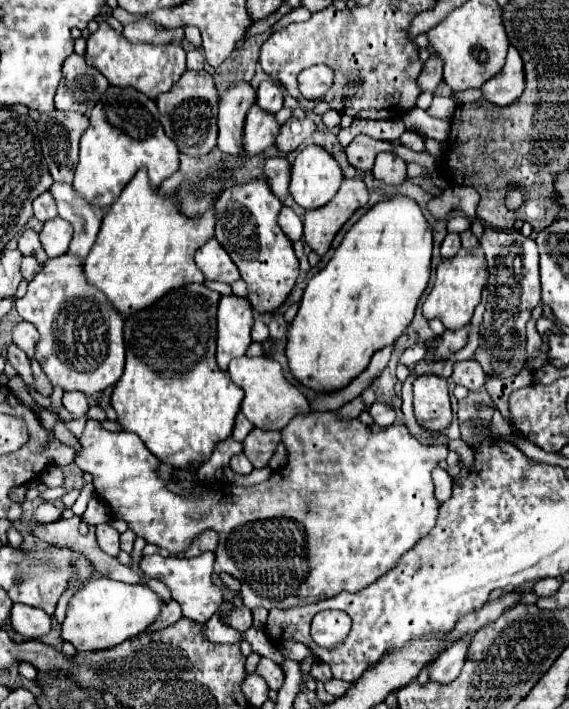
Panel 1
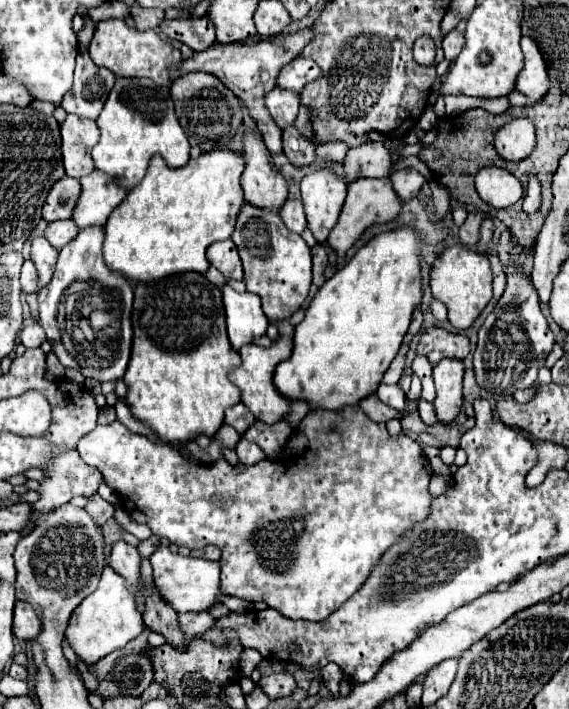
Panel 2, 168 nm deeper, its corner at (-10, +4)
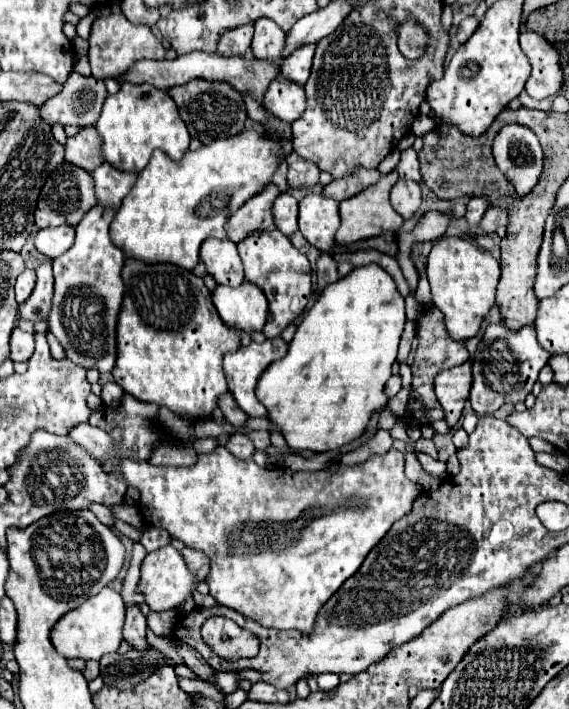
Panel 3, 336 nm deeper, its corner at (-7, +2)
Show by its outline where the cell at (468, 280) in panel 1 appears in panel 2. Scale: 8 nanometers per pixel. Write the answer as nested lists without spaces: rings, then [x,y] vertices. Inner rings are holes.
[[[458,243],[444,249],[438,255],[430,273],[430,287],[432,287],[432,295],[446,305],[448,321],[452,323],[454,329],[462,331],[472,327],[476,317],[492,299],[492,279],[494,279],[494,273],[490,269],[488,257],[468,245]]]

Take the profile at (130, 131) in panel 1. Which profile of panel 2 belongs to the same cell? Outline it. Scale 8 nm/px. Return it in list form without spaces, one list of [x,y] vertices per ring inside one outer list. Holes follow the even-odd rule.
[[[116,79],[98,117],[98,127],[100,141],[92,149],[96,169],[114,177],[124,189],[132,189],[142,181],[154,153],[160,153],[172,169],[186,165],[190,159],[190,143],[174,113],[168,87],[158,87],[150,79]]]

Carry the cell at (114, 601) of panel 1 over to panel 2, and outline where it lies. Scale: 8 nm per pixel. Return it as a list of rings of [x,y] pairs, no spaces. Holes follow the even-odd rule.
[[[106,567],[100,579],[100,585],[94,593],[90,593],[72,613],[68,629],[64,633],[68,645],[74,649],[74,653],[86,663],[94,665],[108,653],[124,647],[128,641],[136,639],[144,631],[142,615],[136,609],[134,595],[126,587],[124,579],[114,573],[114,569]]]

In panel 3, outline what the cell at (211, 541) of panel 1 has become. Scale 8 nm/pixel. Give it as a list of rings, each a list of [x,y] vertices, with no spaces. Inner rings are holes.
[[[185,547],[185,549],[181,551],[181,555],[185,557],[187,565],[189,565],[191,569],[195,569],[195,575],[199,577],[199,581],[203,581],[203,579],[207,577],[207,573],[209,573],[209,559],[207,559],[207,555],[201,553],[201,551],[189,549],[189,547]]]

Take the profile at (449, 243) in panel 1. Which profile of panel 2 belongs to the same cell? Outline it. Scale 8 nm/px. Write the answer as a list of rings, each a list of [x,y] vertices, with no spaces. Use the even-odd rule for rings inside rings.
[[[470,213],[468,219],[464,221],[464,225],[460,227],[460,241],[464,245],[474,247],[478,243],[478,233],[480,233],[480,223],[482,223],[482,215],[480,213]]]

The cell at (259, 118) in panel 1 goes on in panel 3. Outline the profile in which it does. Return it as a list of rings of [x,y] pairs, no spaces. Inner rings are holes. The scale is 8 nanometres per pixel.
[[[281,75],[271,83],[263,107],[281,121],[293,123],[305,111],[303,87],[283,79]]]

